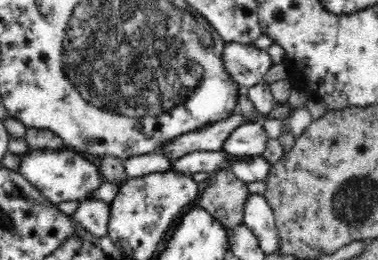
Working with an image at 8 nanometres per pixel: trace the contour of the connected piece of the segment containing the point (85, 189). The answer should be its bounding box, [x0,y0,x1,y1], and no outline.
[16,147,104,205]

